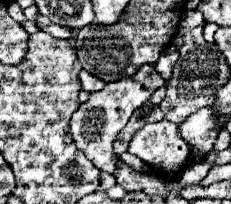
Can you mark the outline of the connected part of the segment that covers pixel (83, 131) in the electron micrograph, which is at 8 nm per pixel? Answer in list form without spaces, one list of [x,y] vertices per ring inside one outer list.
[[[147,64],[147,66],[139,68],[139,72],[135,76],[105,84],[103,90],[93,92],[89,96],[89,100],[83,102],[75,110],[75,114],[71,116],[71,124],[69,124],[71,126],[71,136],[73,136],[75,144],[83,150],[83,154],[89,160],[93,160],[93,164],[99,170],[109,172],[109,174],[115,174],[119,170],[119,166],[117,166],[119,156],[113,152],[113,142],[115,142],[117,134],[127,124],[127,120],[133,114],[133,110],[137,110],[141,104],[145,104],[151,98],[151,94],[163,84],[165,84],[165,80],[155,72],[153,66]]]

